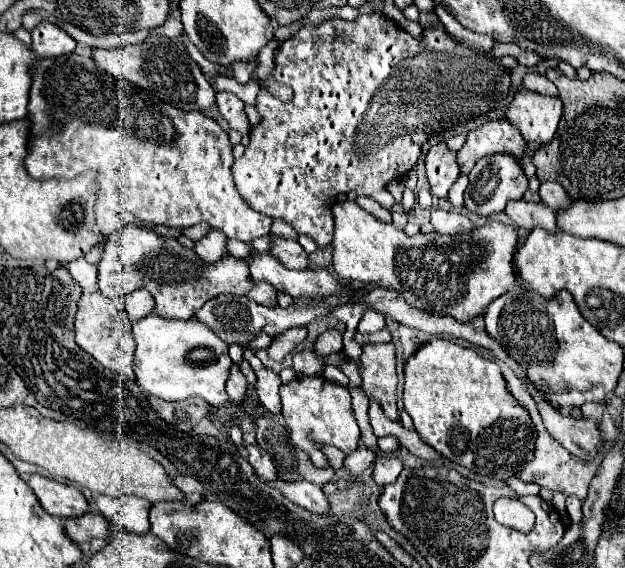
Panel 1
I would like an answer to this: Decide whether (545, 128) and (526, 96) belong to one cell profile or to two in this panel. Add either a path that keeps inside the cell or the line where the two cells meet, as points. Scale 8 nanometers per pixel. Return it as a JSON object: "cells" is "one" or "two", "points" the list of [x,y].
{"cells":"one","points":[[536,113]]}

